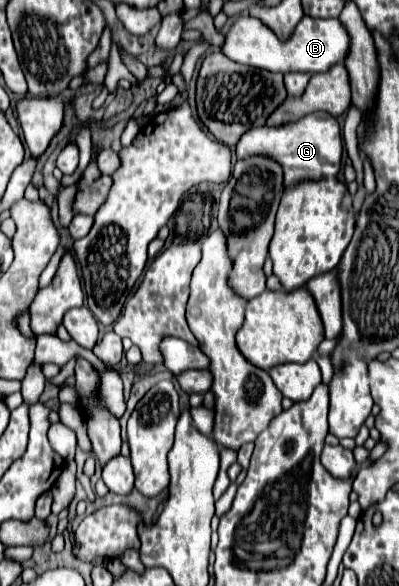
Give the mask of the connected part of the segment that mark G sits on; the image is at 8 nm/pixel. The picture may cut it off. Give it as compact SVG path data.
M314 112L300 118L294 124L270 128L252 128L248 130L236 146L236 156L246 158L254 154L272 156L284 168L284 186L290 186L300 180L320 180L326 176L336 176L340 172L344 150L341 127L334 116L326 112Z

